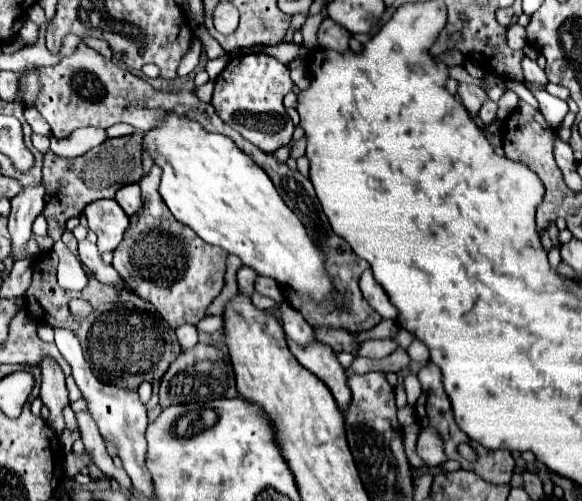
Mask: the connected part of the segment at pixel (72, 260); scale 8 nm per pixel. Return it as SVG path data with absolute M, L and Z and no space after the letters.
M57 241L52 251L59 255L59 273L57 273L59 285L69 291L81 291L87 285L89 277L79 259L63 245L63 241Z

